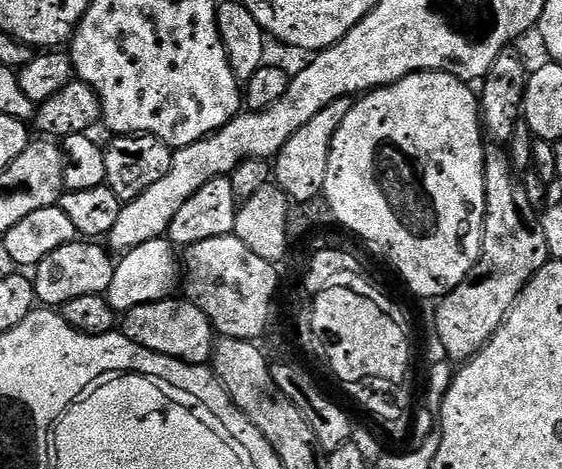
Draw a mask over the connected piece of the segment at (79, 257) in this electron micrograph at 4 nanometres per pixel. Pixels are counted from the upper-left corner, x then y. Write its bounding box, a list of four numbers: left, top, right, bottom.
[33,241,116,309]

